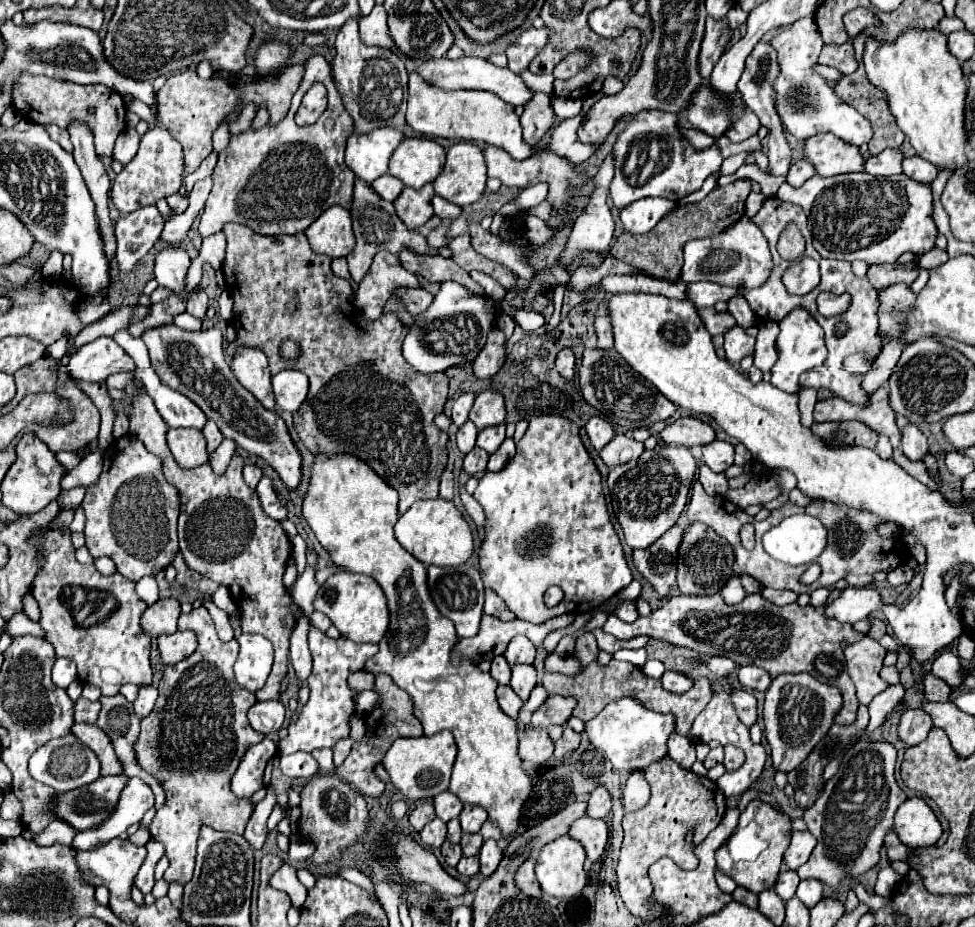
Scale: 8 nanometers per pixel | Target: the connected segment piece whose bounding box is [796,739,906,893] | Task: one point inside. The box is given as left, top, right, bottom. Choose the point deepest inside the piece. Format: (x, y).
(850, 819)

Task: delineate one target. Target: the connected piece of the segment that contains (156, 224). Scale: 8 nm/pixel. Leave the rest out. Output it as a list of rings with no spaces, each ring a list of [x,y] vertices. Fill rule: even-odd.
[[[156,205],[142,207],[126,217],[120,217],[116,223],[116,261],[120,271],[130,273],[140,257],[146,255],[158,241],[162,229],[164,219]]]

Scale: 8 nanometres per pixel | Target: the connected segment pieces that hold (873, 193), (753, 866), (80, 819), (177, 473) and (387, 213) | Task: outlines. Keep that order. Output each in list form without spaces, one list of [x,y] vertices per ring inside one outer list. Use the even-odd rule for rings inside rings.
[[[846,173],[834,177],[810,177],[802,187],[792,187],[782,183],[776,197],[780,201],[788,201],[800,205],[810,221],[810,231],[814,237],[814,247],[822,257],[828,259],[844,259],[854,261],[862,259],[866,263],[894,263],[902,253],[910,251],[914,255],[928,253],[934,249],[938,227],[932,219],[934,213],[934,197],[930,185],[918,183],[906,175],[890,175],[890,177],[874,177],[868,173]]]
[[[754,799],[742,811],[738,825],[731,837],[716,849],[716,869],[730,875],[740,887],[746,887],[754,893],[772,889],[778,877],[782,855],[790,845],[792,837],[792,819],[788,813],[772,807],[766,801]]]
[[[126,775],[100,777],[98,781],[84,785],[80,789],[58,793],[58,817],[68,821],[78,831],[102,825],[102,821],[106,821],[106,817],[114,811],[114,805],[118,803],[126,779]]]
[[[146,395],[138,397],[132,403],[132,415],[130,415],[130,433],[136,435],[150,453],[154,453],[156,457],[162,459],[164,465],[164,477],[170,485],[174,485],[180,493],[180,519],[178,519],[178,539],[180,539],[180,551],[184,555],[184,561],[190,569],[194,569],[200,575],[210,577],[212,581],[224,585],[230,589],[230,593],[234,595],[234,599],[240,605],[240,621],[242,621],[242,633],[260,633],[266,639],[272,641],[274,645],[274,665],[272,665],[272,673],[266,681],[266,685],[256,691],[256,699],[264,701],[264,699],[280,699],[280,683],[286,675],[286,661],[288,661],[288,639],[290,633],[294,629],[294,617],[288,611],[288,603],[290,603],[290,593],[282,583],[282,573],[286,569],[286,561],[292,553],[292,545],[290,539],[286,537],[286,533],[282,531],[280,523],[274,521],[272,517],[268,517],[262,507],[260,501],[256,497],[256,491],[250,489],[244,479],[242,479],[242,467],[244,467],[244,459],[240,455],[236,455],[228,467],[228,471],[222,477],[216,477],[210,469],[210,465],[200,465],[196,469],[182,469],[178,467],[178,463],[174,461],[168,445],[166,445],[166,431],[168,425],[162,421],[160,413],[154,407],[154,401]]]
[[[356,177],[354,181],[354,197],[352,197],[352,207],[350,207],[350,215],[352,215],[352,227],[354,227],[354,237],[356,237],[356,247],[352,249],[352,253],[346,257],[348,259],[348,267],[352,273],[352,279],[358,283],[364,273],[368,271],[368,261],[372,261],[372,257],[386,249],[392,251],[394,255],[398,255],[402,249],[412,249],[419,254],[435,256],[438,254],[437,248],[431,248],[427,245],[426,237],[422,237],[420,233],[414,233],[410,229],[406,229],[406,225],[400,221],[400,217],[394,211],[394,205],[388,201],[382,201],[376,197],[378,193],[372,191],[372,187],[362,181],[360,177]]]

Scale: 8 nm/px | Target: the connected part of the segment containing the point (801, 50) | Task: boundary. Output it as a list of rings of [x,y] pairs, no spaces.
[[[814,17],[798,19],[790,27],[786,27],[780,35],[776,35],[772,39],[772,45],[778,51],[778,61],[780,61],[780,75],[774,87],[778,93],[776,109],[780,113],[784,129],[800,141],[802,137],[812,137],[816,133],[834,133],[838,139],[852,145],[868,143],[872,137],[870,123],[854,107],[846,105],[840,97],[836,97],[834,89],[826,83],[824,77],[812,71],[812,65],[818,61],[820,49],[824,45],[818,27],[814,23]]]

